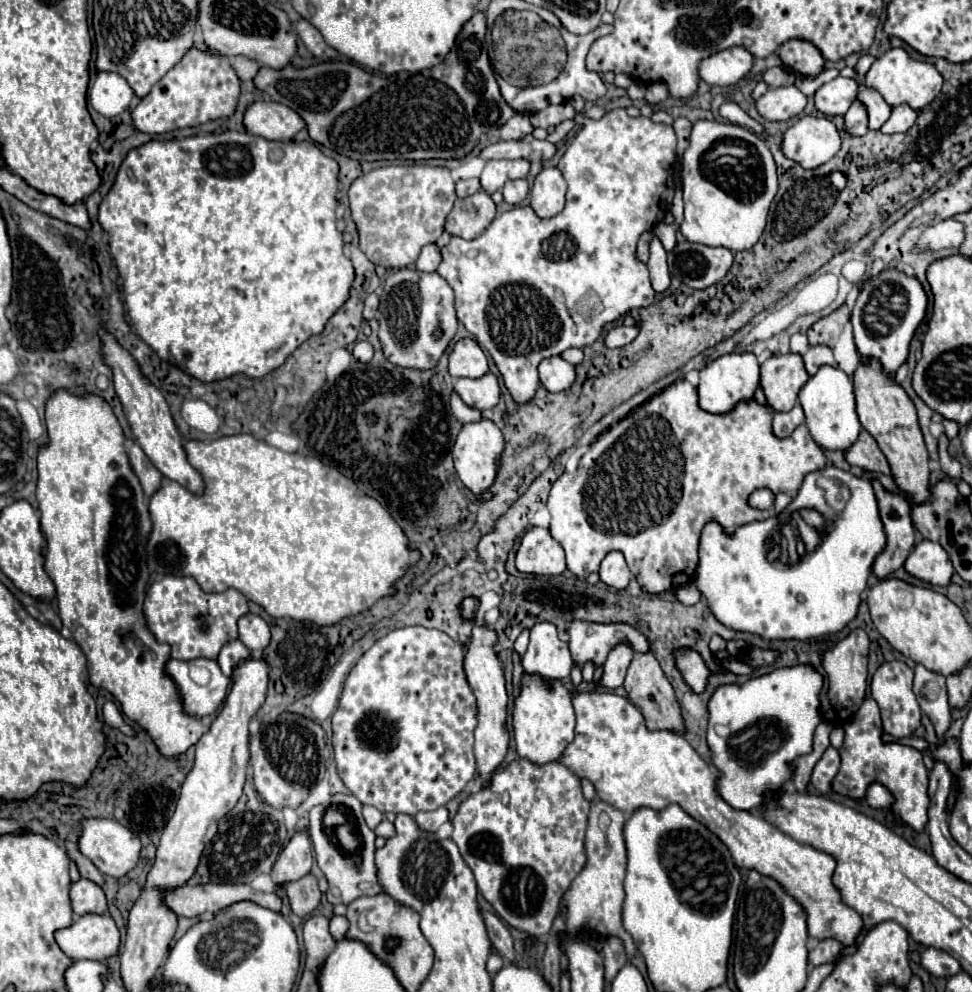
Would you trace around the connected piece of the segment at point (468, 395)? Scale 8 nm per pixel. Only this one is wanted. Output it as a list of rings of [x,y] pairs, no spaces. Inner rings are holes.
[[[486,373],[478,379],[458,379],[454,389],[474,409],[492,409],[500,399],[500,385],[494,373]]]

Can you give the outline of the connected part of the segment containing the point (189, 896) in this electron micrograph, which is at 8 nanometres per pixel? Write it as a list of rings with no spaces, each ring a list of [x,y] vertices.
[[[182,885],[170,891],[162,891],[164,905],[178,917],[198,917],[206,911],[218,913],[220,909],[236,901],[254,901],[272,911],[280,911],[280,897],[268,893],[254,893],[248,885]]]

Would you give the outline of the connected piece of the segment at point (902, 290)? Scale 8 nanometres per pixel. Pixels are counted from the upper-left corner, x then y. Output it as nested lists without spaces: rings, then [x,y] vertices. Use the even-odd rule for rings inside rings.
[[[886,267],[860,291],[852,309],[854,341],[860,355],[876,355],[884,363],[884,371],[894,373],[908,357],[908,347],[916,327],[926,315],[928,297],[916,277],[910,277],[896,267]]]

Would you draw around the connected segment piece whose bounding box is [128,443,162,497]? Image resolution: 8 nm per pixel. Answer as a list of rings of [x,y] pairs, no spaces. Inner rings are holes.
[[[134,443],[134,445],[130,447],[128,459],[130,459],[130,465],[132,465],[136,477],[140,479],[140,485],[142,485],[144,493],[150,497],[152,491],[156,491],[156,487],[160,487],[162,473],[150,463],[150,459],[144,455],[144,451],[140,449],[138,443]]]

